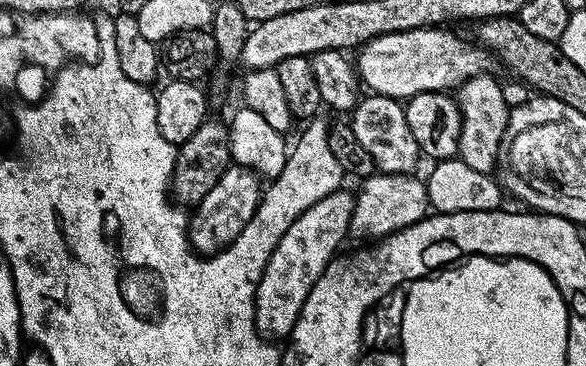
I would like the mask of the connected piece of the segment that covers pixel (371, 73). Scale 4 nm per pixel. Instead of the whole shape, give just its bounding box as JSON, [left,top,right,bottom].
[356,26,492,101]

